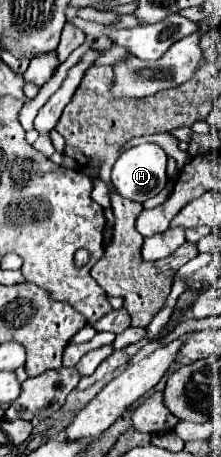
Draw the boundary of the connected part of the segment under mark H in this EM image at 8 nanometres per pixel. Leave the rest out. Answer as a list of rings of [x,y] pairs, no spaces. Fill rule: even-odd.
[[[140,144],[122,152],[112,168],[114,190],[140,204],[156,196],[166,186],[166,160],[158,144]]]

